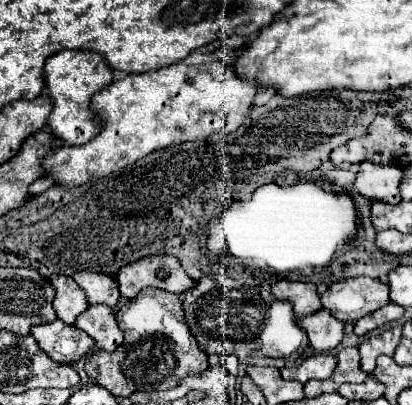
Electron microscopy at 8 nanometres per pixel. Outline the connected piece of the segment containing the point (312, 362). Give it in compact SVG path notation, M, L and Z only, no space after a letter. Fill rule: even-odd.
M314 354L306 358L300 366L296 368L282 368L280 374L284 380L298 380L298 382L308 382L308 380L326 380L332 376L336 368L336 356L334 354Z

